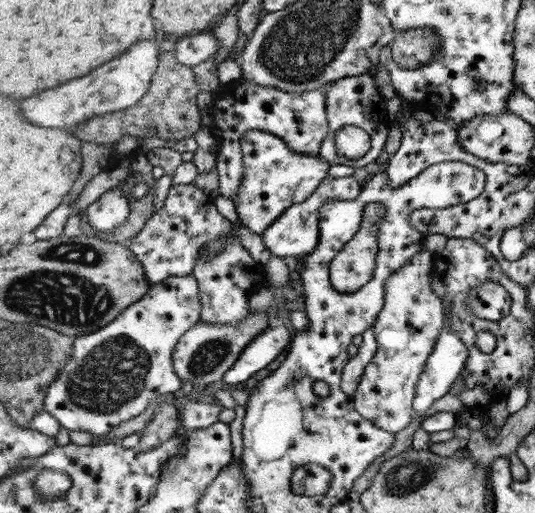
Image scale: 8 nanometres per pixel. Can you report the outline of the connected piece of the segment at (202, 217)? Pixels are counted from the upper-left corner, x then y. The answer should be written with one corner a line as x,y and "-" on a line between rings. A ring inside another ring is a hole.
193,184
172,186
170,188
168,198
164,203
164,206
148,221
147,227
145,227
145,229
143,229
143,231
141,231
137,237
134,237
130,242
128,242
128,246
132,249
133,252
138,255
138,258
144,264
146,274
148,275
148,280
152,286
172,277
193,276
197,280
197,283
199,284
200,299
202,304
200,321
204,321
204,323
239,323
242,319
245,319
246,315
250,312
250,296
259,291
261,287
263,287
263,275
265,274
266,266
265,264
261,263
261,261
256,260
254,257
251,257
251,254
249,254
245,248
239,244
239,240
236,239
234,235
232,235
232,227
233,224
229,221
229,219
220,214
219,209
216,207
215,198
207,195
204,191
201,191
201,188
195,187
-
217,238
226,239
225,241
227,241
227,246
225,246
225,249
221,250
219,254
214,255
212,259
200,257
201,251
205,251
205,249
207,249
207,247
209,247
213,241
217,241

